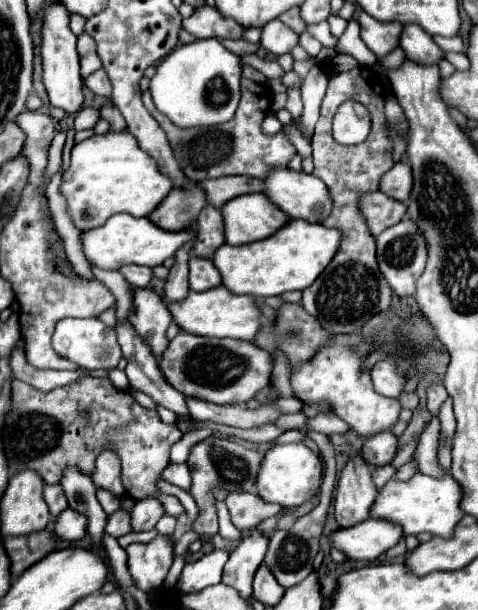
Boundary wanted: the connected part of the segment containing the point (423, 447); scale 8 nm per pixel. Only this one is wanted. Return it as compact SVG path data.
M433 418L425 426L421 440L411 458L417 464L417 472L427 472L429 476L435 476L435 478L445 474L437 464L437 446L439 446L439 418Z

